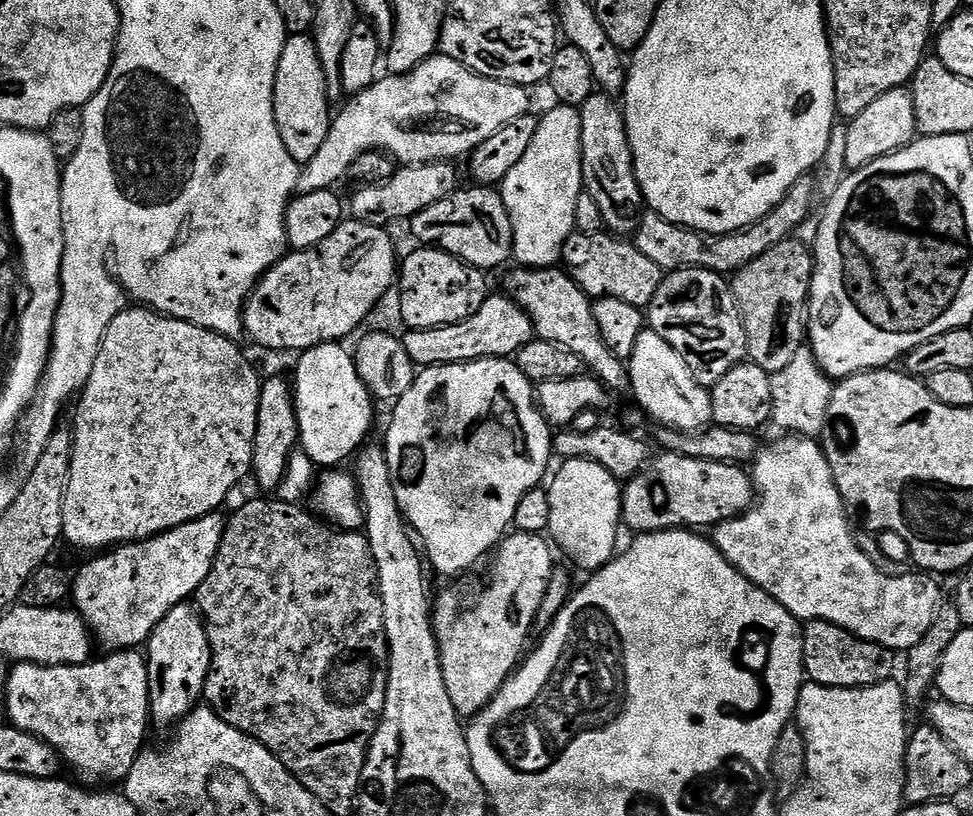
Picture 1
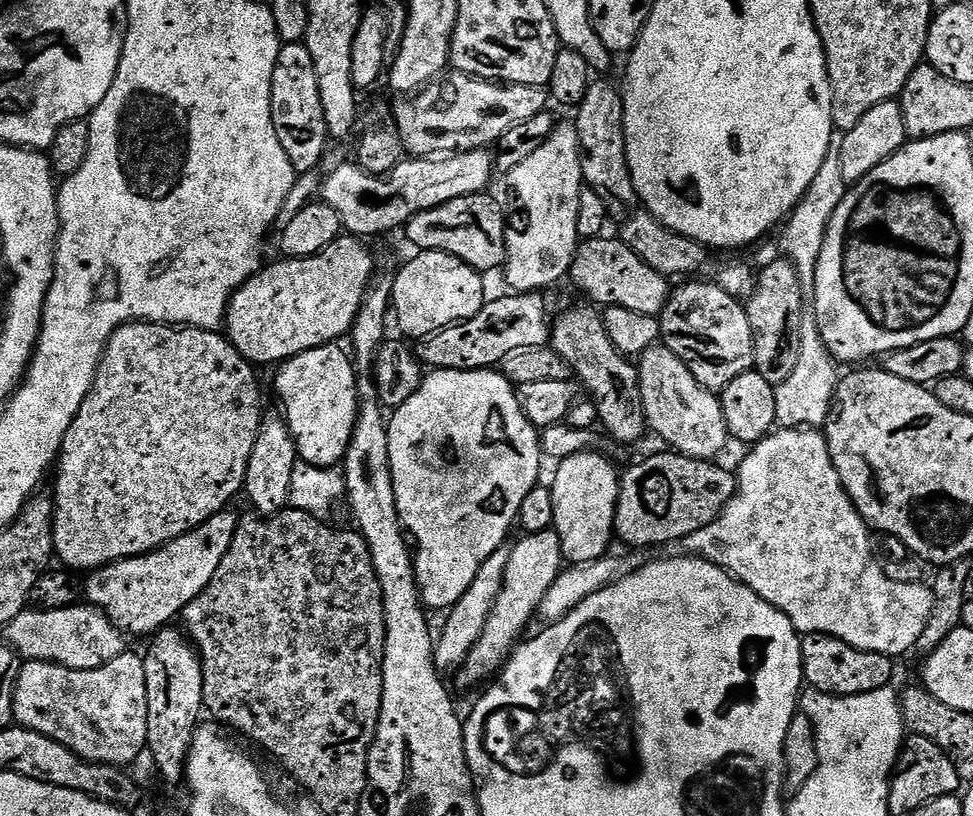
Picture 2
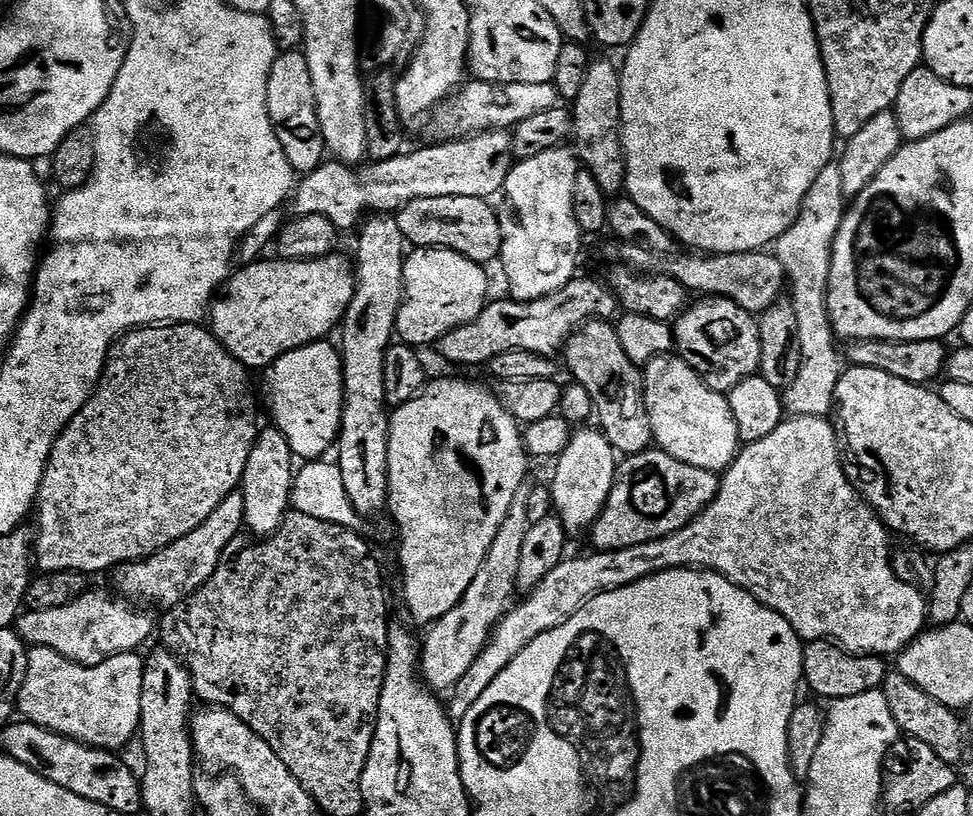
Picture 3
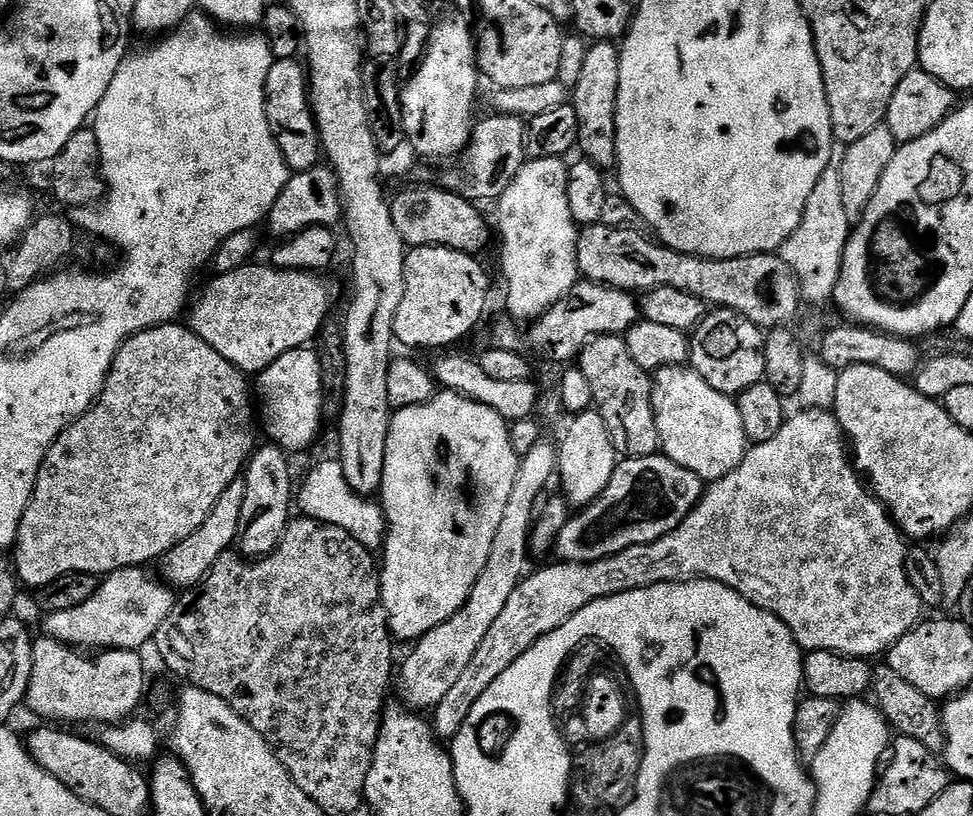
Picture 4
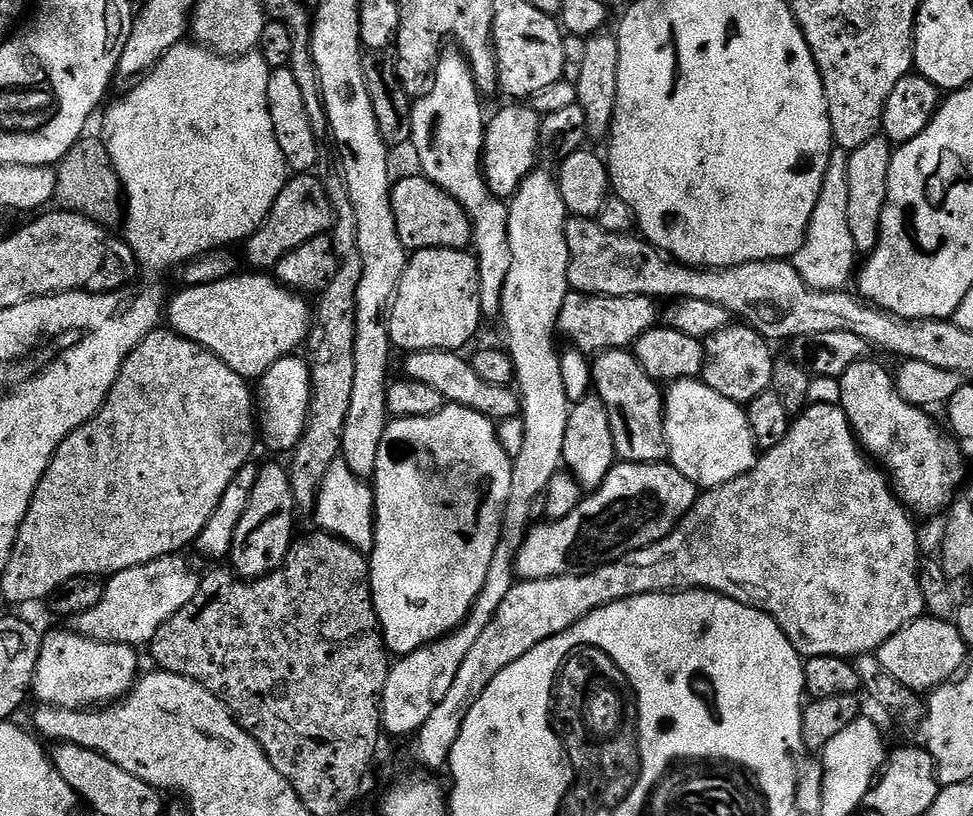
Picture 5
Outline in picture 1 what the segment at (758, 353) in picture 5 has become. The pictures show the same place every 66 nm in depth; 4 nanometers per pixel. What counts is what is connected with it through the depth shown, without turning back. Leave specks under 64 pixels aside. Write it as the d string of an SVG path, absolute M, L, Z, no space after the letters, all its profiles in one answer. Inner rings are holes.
M683 268L669 272L648 303L646 324L658 333L690 366L690 374L706 389L711 389L734 366L748 360L744 320L736 305L729 281L721 273L701 268Z

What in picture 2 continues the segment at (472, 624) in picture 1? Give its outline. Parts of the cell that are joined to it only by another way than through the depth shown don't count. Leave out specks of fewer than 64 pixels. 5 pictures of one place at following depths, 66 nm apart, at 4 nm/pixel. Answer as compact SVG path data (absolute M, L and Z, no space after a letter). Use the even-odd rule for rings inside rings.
M530 532L519 538L521 540L516 545L511 545L504 585L490 610L482 634L458 669L458 675L464 684L476 684L484 679L487 681L495 677L508 663L509 656L521 639L520 631L527 626L528 619L539 609L546 590L550 590L553 582L560 577L565 559L560 553L560 535L557 532Z

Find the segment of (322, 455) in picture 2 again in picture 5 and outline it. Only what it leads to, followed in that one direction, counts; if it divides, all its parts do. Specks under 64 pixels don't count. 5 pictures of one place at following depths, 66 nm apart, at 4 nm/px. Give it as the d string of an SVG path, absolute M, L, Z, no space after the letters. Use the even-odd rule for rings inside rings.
M297 355L285 356L274 364L264 376L259 377L254 392L256 403L258 434L261 443L274 451L291 453L304 433L304 423L308 416L309 394L312 383L305 359Z

